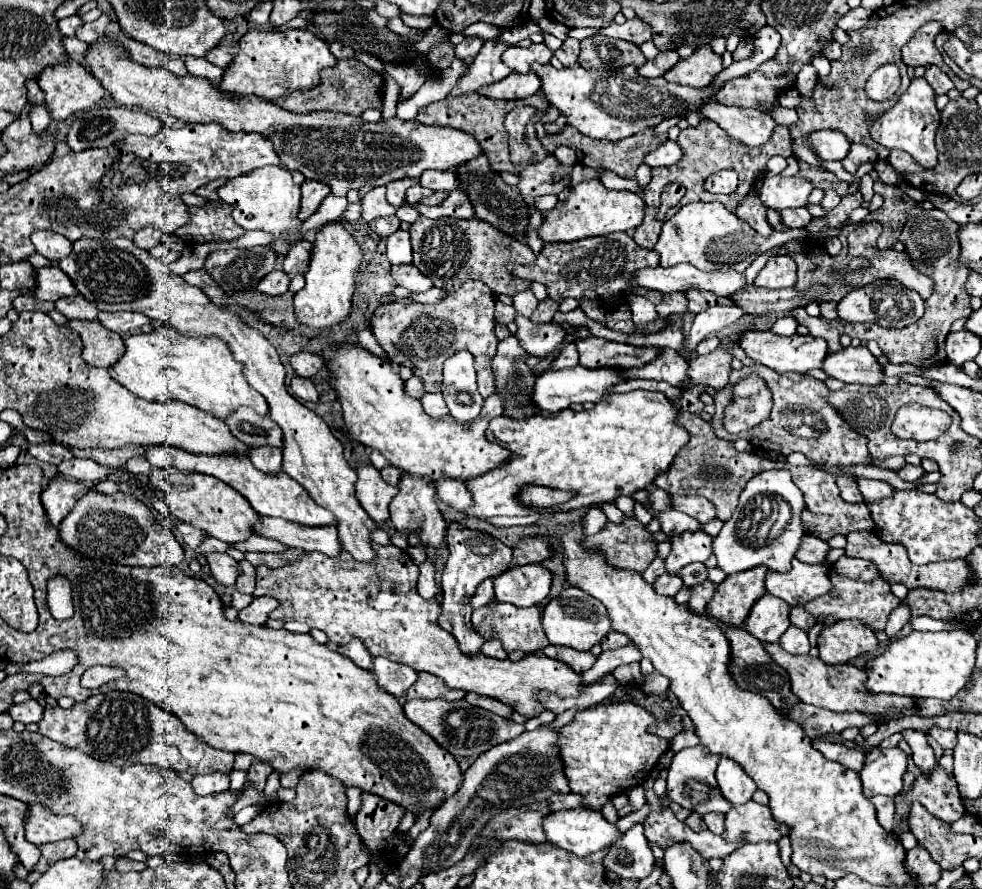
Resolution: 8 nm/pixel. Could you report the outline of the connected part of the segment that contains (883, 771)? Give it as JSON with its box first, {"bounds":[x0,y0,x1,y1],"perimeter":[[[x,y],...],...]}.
{"bounds":[859,748,909,798],"perimeter":[[[873,748],[865,756],[865,766],[859,772],[863,792],[867,798],[883,794],[895,796],[903,788],[903,776],[907,772],[909,756],[901,748]]]}

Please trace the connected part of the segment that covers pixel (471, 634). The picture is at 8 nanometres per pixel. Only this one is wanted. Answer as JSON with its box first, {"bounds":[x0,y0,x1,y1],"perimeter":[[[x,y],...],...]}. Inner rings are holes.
{"bounds":[439,534,513,654],"perimeter":[[[475,534],[479,538],[447,538],[447,546],[449,546],[449,560],[447,566],[443,570],[443,604],[441,604],[441,616],[439,616],[439,624],[443,630],[451,632],[457,642],[459,648],[469,654],[481,654],[481,648],[485,644],[485,638],[475,632],[473,624],[471,624],[471,606],[469,606],[469,598],[473,596],[475,588],[485,580],[485,578],[495,578],[501,572],[505,572],[511,566],[513,560],[513,550],[509,546],[505,546],[503,542],[499,542],[497,538],[491,536],[483,536],[483,534]]]}

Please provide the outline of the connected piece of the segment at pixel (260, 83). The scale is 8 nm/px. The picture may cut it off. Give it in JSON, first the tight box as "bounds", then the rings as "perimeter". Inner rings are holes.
{"bounds":[219,28,337,100],"perimeter":[[[251,28],[239,40],[239,52],[231,62],[231,68],[225,70],[223,82],[219,88],[233,96],[259,96],[265,100],[289,98],[297,90],[317,88],[321,82],[321,70],[337,64],[337,58],[331,54],[329,46],[323,44],[313,32],[307,30],[257,30]]]}

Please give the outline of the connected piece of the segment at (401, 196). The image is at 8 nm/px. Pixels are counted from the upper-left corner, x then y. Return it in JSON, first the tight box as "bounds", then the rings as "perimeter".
{"bounds":[387,178,419,208],"perimeter":[[[403,178],[403,180],[397,180],[397,182],[387,184],[387,200],[389,200],[395,208],[403,206],[403,202],[405,202],[405,190],[407,190],[409,186],[415,186],[415,184],[419,184],[417,178]]]}

